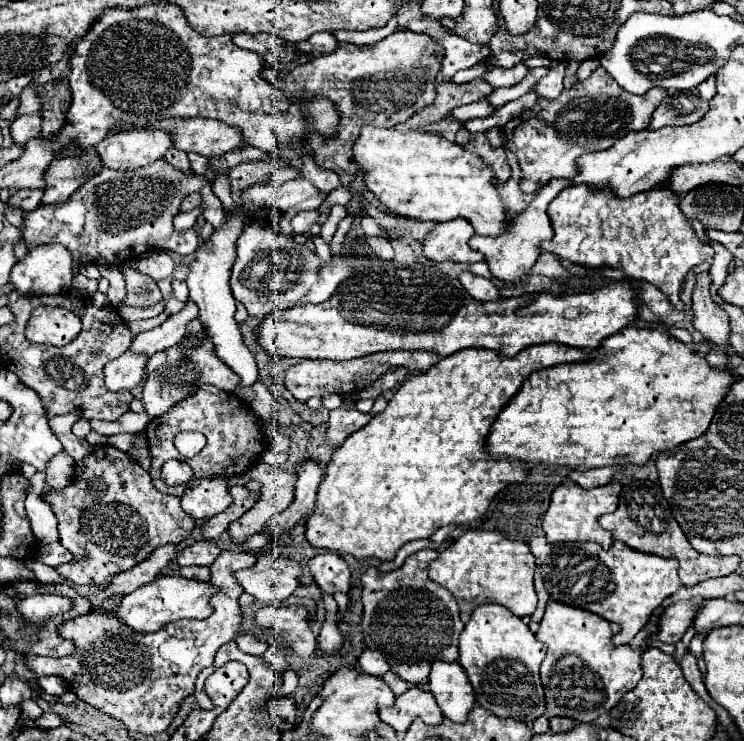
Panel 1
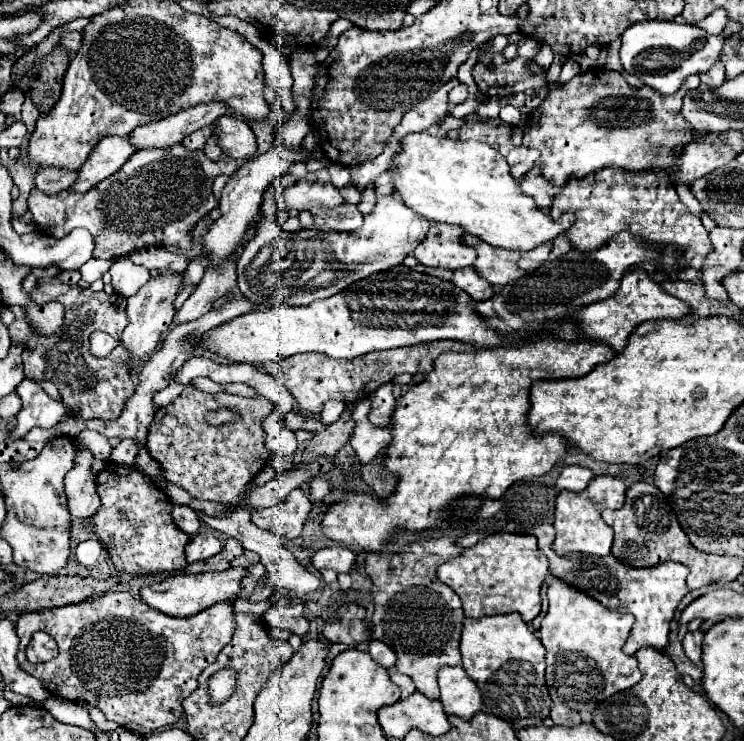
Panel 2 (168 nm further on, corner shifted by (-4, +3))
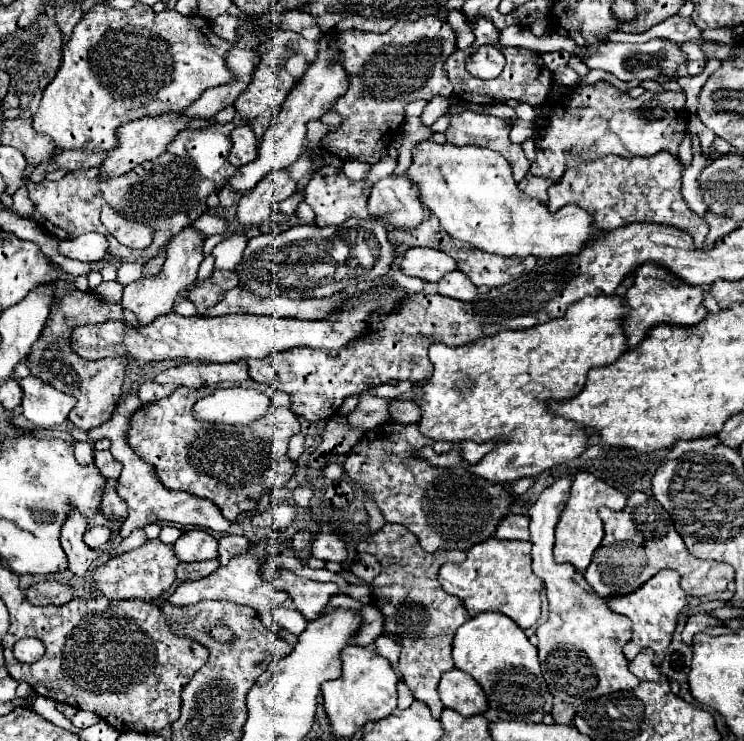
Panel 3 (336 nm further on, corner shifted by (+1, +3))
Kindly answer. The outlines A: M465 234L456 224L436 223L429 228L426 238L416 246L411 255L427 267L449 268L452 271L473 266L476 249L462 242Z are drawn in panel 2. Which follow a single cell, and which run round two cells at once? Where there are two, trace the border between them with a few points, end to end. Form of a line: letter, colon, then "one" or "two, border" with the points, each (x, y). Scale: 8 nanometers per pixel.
A: one

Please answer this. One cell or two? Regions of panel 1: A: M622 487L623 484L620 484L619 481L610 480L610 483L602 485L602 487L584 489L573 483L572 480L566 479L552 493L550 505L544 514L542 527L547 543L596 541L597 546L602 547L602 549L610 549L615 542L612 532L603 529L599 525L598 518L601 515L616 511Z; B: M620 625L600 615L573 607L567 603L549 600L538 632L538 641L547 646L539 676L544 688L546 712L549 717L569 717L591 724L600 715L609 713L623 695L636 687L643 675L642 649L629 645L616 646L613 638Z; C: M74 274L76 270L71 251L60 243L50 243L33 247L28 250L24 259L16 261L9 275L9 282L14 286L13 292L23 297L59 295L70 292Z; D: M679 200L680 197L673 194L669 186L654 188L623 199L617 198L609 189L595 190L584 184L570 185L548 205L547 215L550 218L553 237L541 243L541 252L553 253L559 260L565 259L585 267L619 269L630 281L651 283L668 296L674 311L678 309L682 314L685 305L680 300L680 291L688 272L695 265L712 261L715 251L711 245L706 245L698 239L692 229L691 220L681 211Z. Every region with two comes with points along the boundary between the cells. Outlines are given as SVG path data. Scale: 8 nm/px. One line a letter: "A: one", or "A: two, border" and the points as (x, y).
A: one
B: one
C: one
D: one

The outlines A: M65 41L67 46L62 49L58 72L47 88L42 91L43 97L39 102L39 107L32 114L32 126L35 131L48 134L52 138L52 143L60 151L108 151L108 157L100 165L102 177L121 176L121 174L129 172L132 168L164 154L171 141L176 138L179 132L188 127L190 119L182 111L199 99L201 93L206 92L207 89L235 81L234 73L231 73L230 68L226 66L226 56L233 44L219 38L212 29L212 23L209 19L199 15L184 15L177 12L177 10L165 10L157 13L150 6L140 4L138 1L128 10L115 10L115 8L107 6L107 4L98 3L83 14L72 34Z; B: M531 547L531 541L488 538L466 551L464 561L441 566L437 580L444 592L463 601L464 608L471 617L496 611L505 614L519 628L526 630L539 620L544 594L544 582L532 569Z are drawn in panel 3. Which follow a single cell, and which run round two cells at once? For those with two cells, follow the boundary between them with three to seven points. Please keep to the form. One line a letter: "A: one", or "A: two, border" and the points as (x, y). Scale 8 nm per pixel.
A: two, border (181, 112), (165, 111), (126, 121), (116, 130), (117, 138), (109, 151)
B: one

